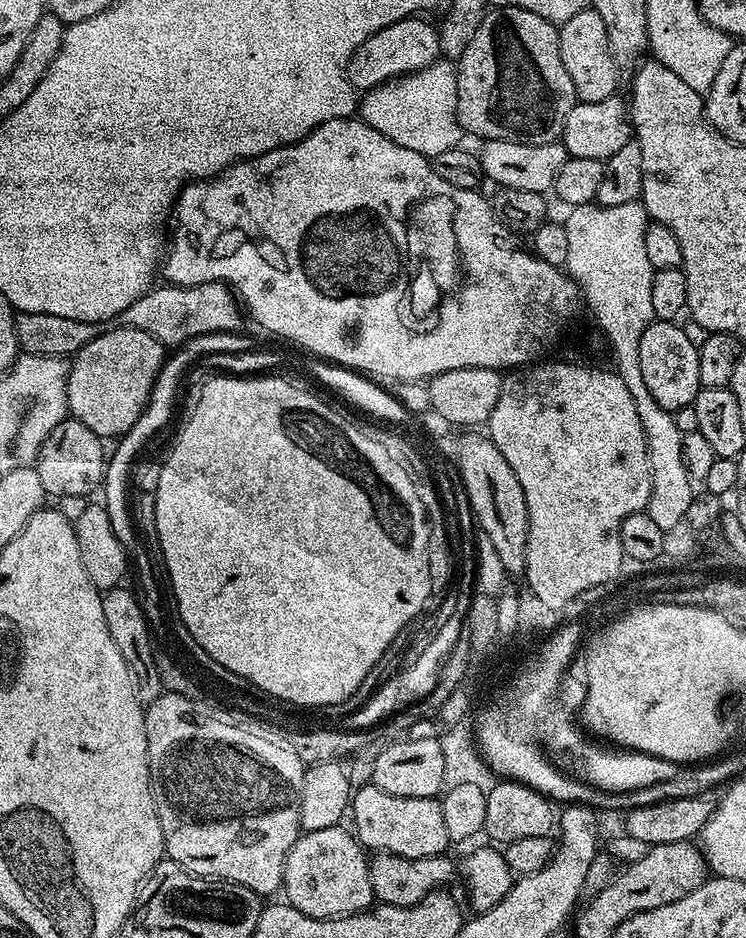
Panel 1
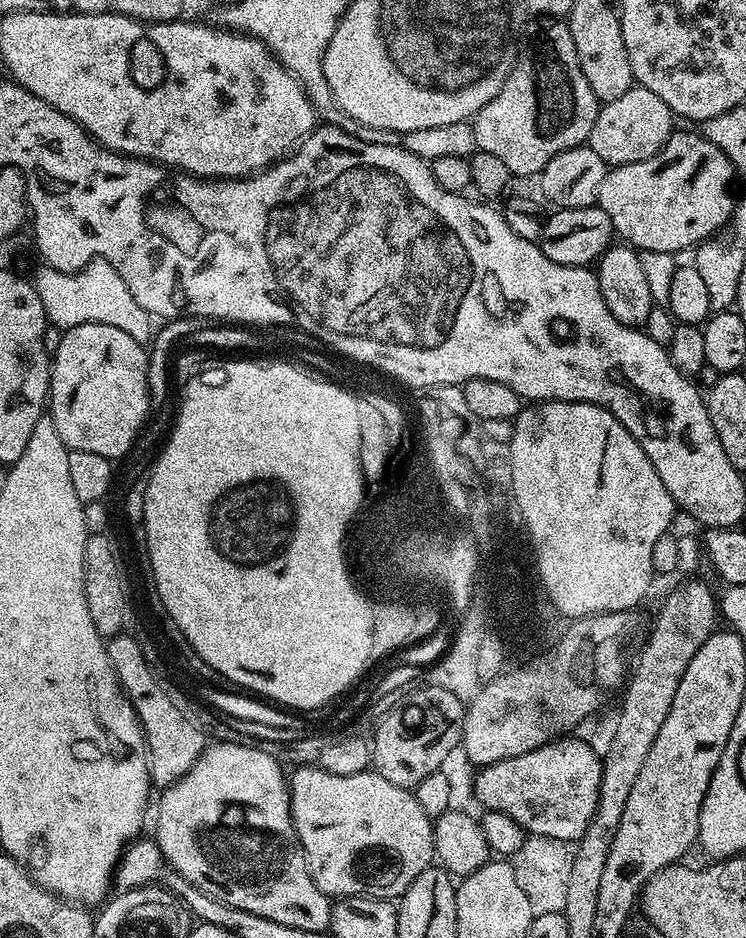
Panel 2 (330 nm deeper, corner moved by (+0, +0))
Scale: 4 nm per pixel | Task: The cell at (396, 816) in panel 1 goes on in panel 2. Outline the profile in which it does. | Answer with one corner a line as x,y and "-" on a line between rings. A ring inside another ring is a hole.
300,766
290,776
292,821
304,847
304,857
310,874
318,886
330,898
369,896
379,900
395,901
403,896
414,878
433,863
433,821
418,806
415,795
409,789
390,782
379,772
369,770
358,774
330,774
319,766

